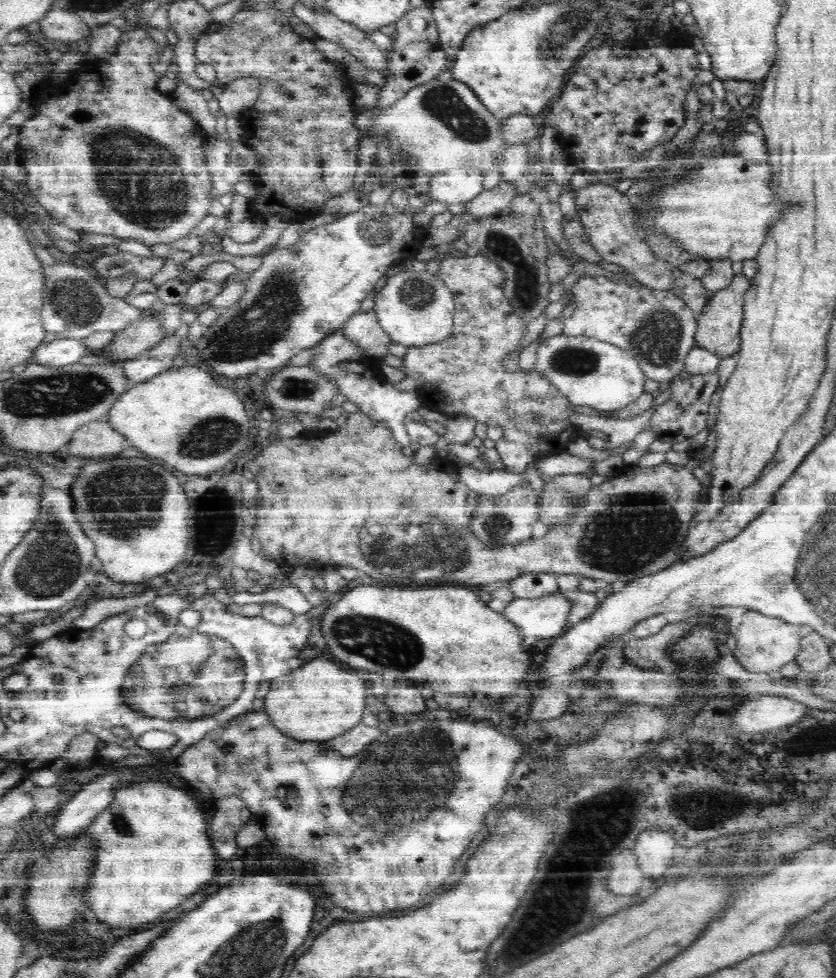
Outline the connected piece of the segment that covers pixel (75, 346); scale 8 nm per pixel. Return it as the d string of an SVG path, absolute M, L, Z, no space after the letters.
M54 339L45 345L38 345L33 353L34 363L60 368L78 363L82 356L90 354L82 339Z

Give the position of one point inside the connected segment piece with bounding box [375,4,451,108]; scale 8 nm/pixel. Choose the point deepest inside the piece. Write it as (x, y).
(416, 58)

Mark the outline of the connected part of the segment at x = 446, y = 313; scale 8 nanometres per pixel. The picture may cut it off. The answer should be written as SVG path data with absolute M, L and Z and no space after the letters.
M401 272L390 276L374 298L373 311L392 342L406 347L432 345L453 333L455 300L448 287L430 272Z

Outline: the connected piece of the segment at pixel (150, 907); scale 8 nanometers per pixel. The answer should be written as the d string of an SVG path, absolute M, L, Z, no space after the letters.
M140 782L128 788L117 787L110 808L100 812L85 827L84 836L96 845L96 862L88 874L88 890L84 902L96 916L110 926L128 928L152 922L164 912L178 908L194 892L204 890L216 874L216 854L210 842L204 814L196 808L196 800L186 792L168 786L166 782Z

